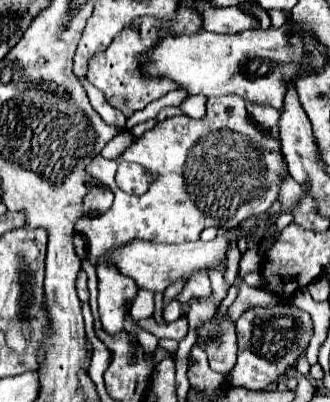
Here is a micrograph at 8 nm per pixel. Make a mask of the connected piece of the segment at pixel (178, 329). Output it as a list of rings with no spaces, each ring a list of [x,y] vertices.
[[[187,315],[180,316],[178,320],[170,322],[168,326],[160,326],[160,324],[156,324],[156,322],[148,322],[148,320],[146,320],[146,328],[148,328],[152,334],[156,334],[156,336],[166,336],[166,338],[180,340],[180,338],[186,334],[186,330],[188,330]]]

